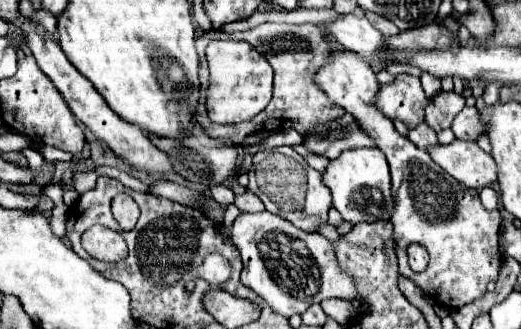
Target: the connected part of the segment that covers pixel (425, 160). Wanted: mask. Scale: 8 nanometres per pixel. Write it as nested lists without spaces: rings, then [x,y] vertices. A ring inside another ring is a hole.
[[[324,25],[320,27],[330,53],[326,63],[314,75],[314,83],[328,95],[330,101],[354,115],[356,121],[360,121],[364,129],[372,133],[378,149],[386,155],[390,165],[394,195],[394,213],[390,221],[394,225],[400,273],[446,309],[458,309],[480,299],[486,293],[488,283],[496,283],[500,275],[500,211],[486,211],[476,189],[468,189],[444,173],[444,169],[440,169],[426,151],[420,151],[412,141],[402,137],[394,129],[394,123],[374,109],[372,97],[376,97],[376,89],[380,89],[376,73],[358,53],[340,45],[332,33],[324,29]],[[412,243],[424,245],[430,255],[428,269],[422,273],[414,273],[410,267],[406,267],[406,249]]]

